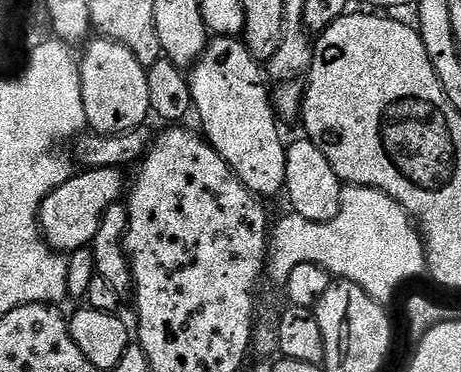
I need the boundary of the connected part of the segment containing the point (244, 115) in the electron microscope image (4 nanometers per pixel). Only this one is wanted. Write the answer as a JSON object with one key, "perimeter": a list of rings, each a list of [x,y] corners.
{"perimeter":[[[212,37],[203,50],[203,57],[190,67],[189,77],[193,110],[196,115],[199,113],[202,133],[225,160],[225,164],[229,164],[241,184],[258,194],[260,199],[268,200],[274,194],[282,195],[285,190],[287,146],[279,135],[280,123],[277,121],[272,91],[266,90],[266,86],[269,86],[268,75],[259,59],[249,52],[247,43],[239,38]]]}

